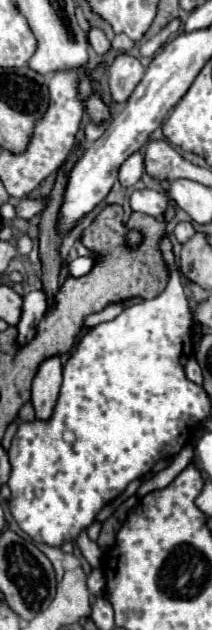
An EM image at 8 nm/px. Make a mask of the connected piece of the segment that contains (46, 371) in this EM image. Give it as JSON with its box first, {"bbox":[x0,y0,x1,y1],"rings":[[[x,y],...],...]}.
{"bbox":[32,357,62,421],"rings":[[[50,357],[40,365],[40,371],[36,373],[36,379],[32,383],[32,405],[36,411],[36,419],[48,421],[56,399],[62,387],[62,363],[60,357]]]}

